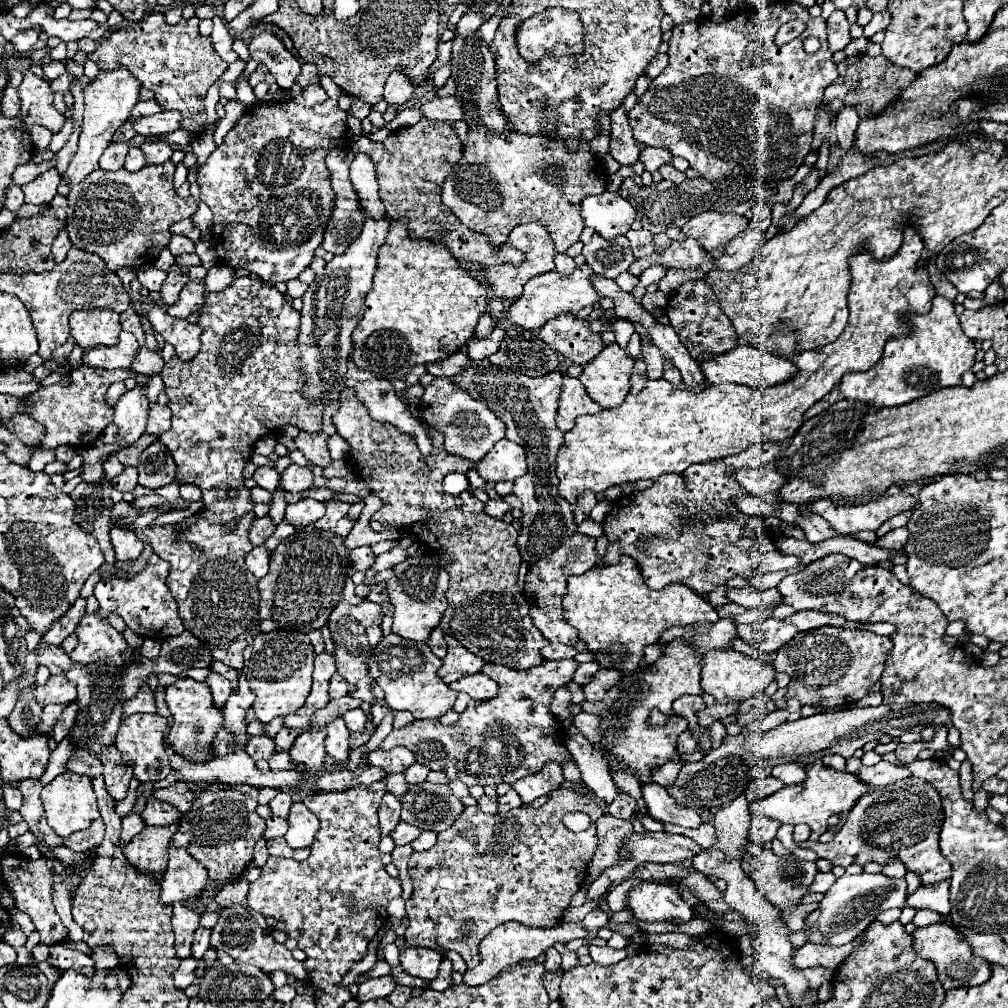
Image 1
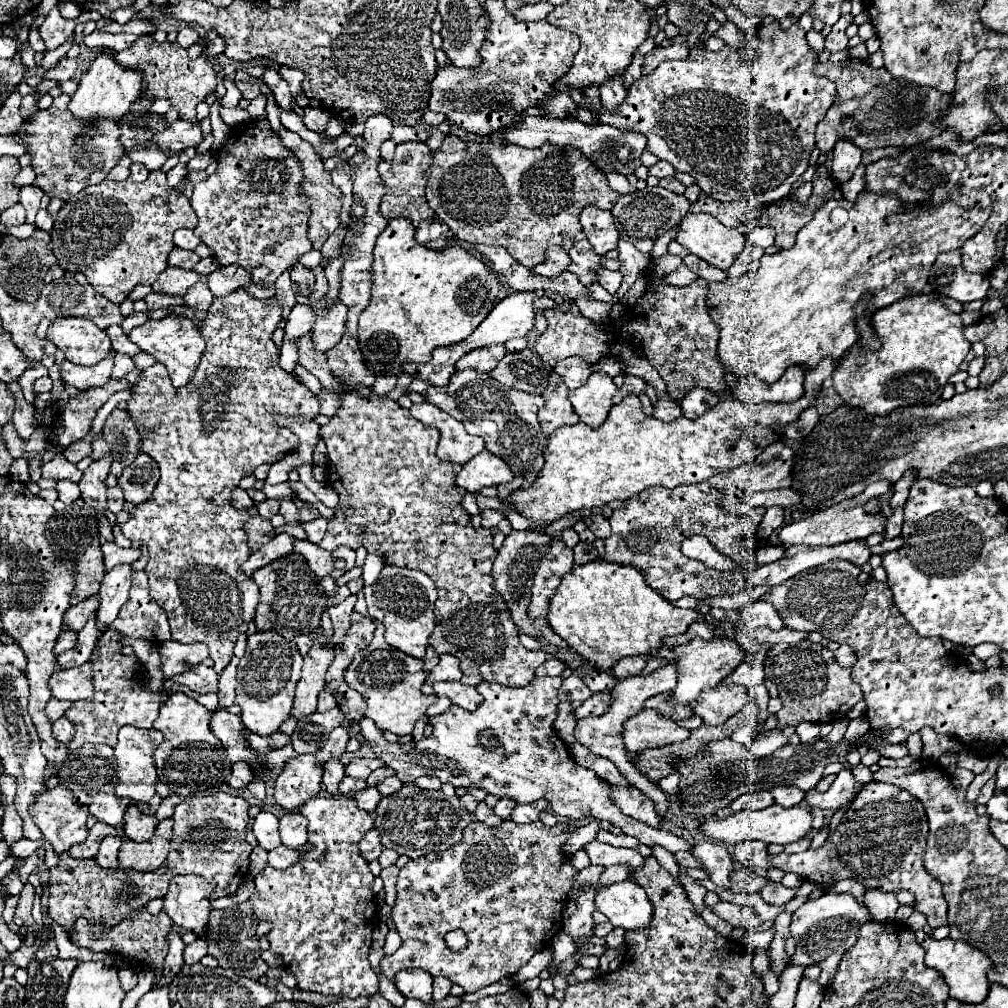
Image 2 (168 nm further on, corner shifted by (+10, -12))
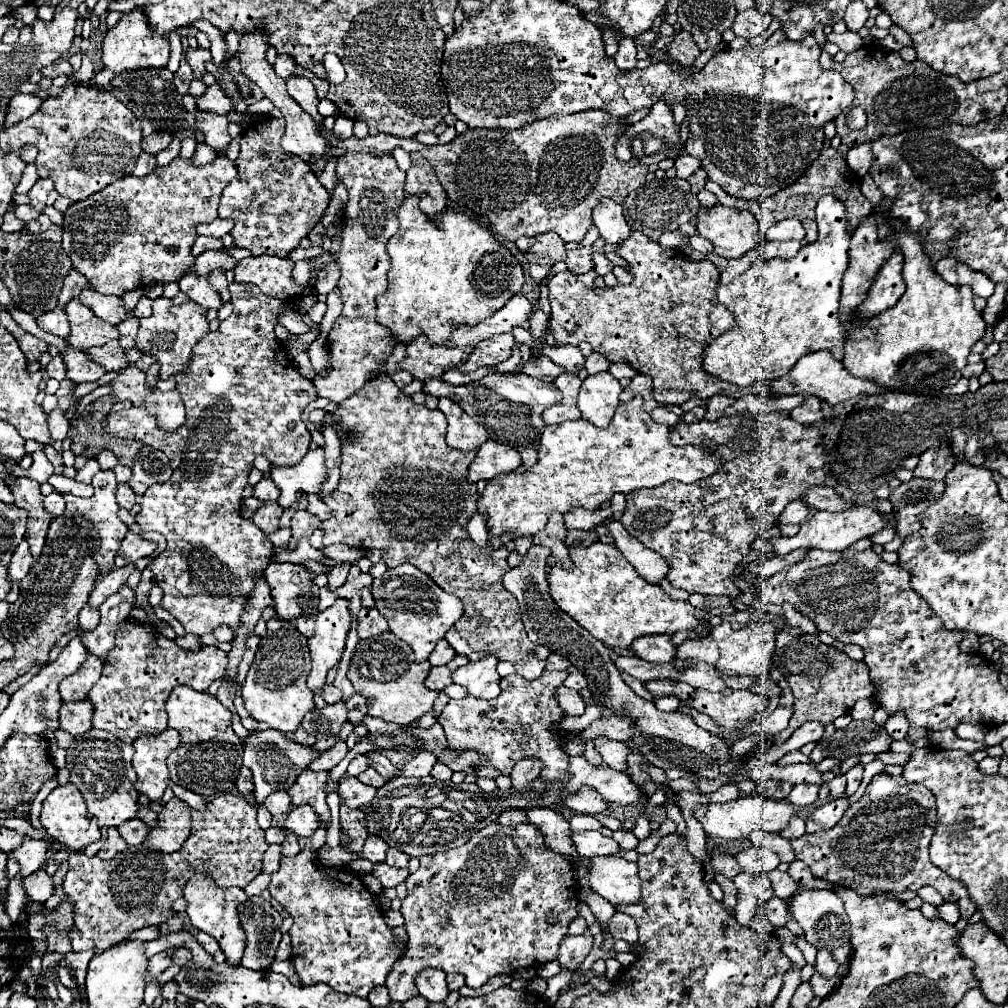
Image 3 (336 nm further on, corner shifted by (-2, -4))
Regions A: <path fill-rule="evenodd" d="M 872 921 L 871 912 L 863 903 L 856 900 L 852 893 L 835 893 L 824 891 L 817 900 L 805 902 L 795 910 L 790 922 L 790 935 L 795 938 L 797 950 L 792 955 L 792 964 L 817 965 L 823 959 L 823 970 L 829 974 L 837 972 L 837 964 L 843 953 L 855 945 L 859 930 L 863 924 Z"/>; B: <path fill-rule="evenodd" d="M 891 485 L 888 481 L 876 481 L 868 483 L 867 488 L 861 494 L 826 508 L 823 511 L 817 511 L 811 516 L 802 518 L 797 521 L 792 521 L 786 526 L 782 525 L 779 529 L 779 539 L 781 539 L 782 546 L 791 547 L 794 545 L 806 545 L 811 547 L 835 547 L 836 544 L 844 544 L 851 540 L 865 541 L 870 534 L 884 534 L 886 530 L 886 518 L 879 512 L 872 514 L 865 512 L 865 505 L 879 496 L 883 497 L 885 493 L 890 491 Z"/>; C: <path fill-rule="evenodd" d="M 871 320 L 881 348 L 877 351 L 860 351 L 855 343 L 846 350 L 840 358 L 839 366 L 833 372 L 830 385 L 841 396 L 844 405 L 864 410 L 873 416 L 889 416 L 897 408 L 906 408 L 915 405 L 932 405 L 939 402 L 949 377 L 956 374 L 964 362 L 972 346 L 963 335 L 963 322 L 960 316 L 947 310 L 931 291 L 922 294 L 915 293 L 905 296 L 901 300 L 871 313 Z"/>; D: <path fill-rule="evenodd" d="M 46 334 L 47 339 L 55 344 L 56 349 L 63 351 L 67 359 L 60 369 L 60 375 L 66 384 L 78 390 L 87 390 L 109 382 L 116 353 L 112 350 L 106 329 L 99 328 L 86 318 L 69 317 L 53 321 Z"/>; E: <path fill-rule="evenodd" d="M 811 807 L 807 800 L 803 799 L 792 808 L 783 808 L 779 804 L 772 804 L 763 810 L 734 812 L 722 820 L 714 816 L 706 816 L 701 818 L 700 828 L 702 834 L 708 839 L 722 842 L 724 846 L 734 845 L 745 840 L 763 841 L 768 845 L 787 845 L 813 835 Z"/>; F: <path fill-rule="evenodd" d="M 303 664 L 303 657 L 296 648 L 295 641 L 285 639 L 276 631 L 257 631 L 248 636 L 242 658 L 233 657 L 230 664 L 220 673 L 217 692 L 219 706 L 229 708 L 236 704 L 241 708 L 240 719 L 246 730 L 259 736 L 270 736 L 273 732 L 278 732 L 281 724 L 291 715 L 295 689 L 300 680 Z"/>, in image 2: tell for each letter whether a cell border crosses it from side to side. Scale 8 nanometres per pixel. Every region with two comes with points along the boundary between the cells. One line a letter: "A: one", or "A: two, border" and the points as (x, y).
A: one
B: one
C: one
D: two, border (111, 348), (93, 365), (82, 365), (67, 360)
E: one
F: two, border (240, 659), (235, 666), (235, 703)

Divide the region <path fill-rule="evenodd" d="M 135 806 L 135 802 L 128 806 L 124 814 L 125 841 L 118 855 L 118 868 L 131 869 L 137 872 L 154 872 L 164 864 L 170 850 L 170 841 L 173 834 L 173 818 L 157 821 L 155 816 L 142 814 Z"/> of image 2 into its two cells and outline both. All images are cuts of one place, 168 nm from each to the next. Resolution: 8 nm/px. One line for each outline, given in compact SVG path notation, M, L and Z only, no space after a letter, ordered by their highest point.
M135 802L128 806L124 814L125 838L134 842L147 842L156 833L157 818L142 814L135 806Z
M173 818L158 821L155 835L147 842L125 841L118 855L118 868L154 872L164 864L170 850Z

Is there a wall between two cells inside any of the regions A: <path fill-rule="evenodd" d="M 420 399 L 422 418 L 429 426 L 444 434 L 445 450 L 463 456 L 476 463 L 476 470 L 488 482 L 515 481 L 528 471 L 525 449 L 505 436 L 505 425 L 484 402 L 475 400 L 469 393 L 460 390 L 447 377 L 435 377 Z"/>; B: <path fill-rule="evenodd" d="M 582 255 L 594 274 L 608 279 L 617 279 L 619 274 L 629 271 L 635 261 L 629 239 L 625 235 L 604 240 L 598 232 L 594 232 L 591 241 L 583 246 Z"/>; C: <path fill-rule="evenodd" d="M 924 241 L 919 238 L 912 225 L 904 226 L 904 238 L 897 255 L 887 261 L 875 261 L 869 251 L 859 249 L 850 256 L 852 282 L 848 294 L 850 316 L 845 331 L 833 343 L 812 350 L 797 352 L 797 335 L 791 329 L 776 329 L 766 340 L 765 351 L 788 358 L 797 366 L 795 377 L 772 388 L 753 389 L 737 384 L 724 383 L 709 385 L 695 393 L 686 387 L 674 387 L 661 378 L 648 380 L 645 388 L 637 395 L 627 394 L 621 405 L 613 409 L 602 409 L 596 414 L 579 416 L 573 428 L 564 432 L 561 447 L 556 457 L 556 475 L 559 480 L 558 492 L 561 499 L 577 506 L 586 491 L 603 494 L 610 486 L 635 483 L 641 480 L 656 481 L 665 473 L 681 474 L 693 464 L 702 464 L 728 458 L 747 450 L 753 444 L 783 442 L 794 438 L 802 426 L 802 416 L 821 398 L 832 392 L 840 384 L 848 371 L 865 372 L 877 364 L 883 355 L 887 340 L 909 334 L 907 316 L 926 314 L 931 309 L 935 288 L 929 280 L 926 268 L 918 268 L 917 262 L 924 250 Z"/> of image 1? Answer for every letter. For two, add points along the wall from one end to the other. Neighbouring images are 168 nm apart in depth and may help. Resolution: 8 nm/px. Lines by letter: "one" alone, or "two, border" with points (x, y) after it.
A: two, border (503, 438), (489, 450), (478, 463)
B: one
C: one

